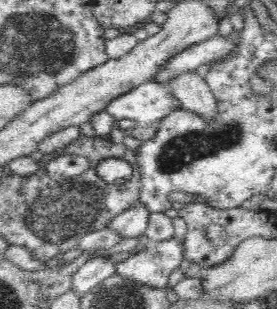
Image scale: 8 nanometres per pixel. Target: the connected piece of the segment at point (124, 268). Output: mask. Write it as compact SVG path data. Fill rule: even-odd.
M163 241L160 244L150 244L148 250L142 251L124 262L116 264L115 274L122 279L134 284L154 288L156 290L168 290L170 286L170 274L180 267L182 260L182 251L176 241Z

